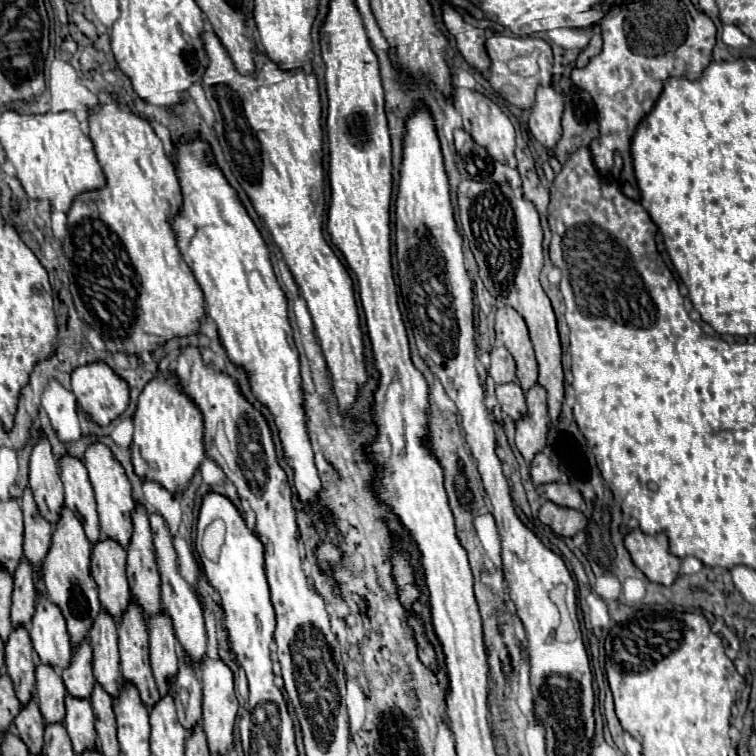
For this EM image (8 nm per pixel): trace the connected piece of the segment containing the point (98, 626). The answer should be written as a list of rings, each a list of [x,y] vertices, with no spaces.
[[[106,610],[98,612],[90,628],[90,644],[94,650],[94,678],[106,688],[106,692],[110,692],[110,696],[114,696],[120,680],[118,624]]]

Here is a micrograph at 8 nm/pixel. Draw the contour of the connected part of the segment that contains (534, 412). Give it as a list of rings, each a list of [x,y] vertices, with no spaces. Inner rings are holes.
[[[540,384],[530,388],[530,392],[526,394],[526,402],[528,402],[528,412],[522,420],[516,422],[516,448],[530,464],[546,444],[550,418],[546,406],[546,392]]]

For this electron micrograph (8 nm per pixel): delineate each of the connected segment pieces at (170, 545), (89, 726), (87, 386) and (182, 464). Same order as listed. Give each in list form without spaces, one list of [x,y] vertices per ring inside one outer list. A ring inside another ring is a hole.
[[[150,514],[150,526],[152,526],[152,536],[154,536],[158,570],[160,570],[160,578],[162,578],[162,586],[160,586],[162,588],[162,592],[160,592],[162,608],[170,614],[170,618],[174,622],[174,634],[178,636],[178,642],[184,648],[186,656],[190,656],[190,662],[198,662],[206,654],[206,642],[208,642],[198,594],[192,590],[192,586],[186,582],[186,578],[182,576],[182,572],[178,568],[178,556],[176,556],[174,540],[172,540],[170,528],[164,522],[164,518],[160,514]]]
[[[66,694],[64,726],[72,738],[72,746],[74,746],[76,754],[86,748],[96,746],[94,714],[92,714],[92,704],[88,698],[78,698],[78,696]]]
[[[98,360],[98,362],[92,362],[92,364],[78,366],[78,368],[72,372],[72,392],[76,394],[78,406],[80,406],[94,422],[106,426],[110,420],[114,420],[116,416],[120,416],[120,414],[126,410],[130,388],[128,388],[128,382],[126,382],[122,376],[118,376],[104,360]]]
[[[172,370],[156,372],[144,386],[134,412],[132,464],[144,480],[156,480],[172,492],[188,486],[194,472],[204,460],[204,416],[194,400],[180,388]]]

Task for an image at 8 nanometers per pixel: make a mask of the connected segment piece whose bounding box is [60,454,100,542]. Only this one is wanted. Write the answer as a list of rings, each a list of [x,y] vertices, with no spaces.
[[[70,454],[62,456],[60,458],[60,478],[64,484],[66,506],[74,510],[74,514],[82,520],[88,540],[96,542],[100,538],[98,512],[96,512],[94,490],[92,490],[84,462]]]

